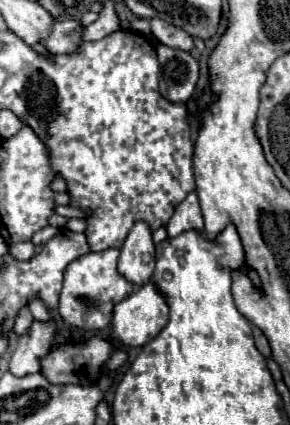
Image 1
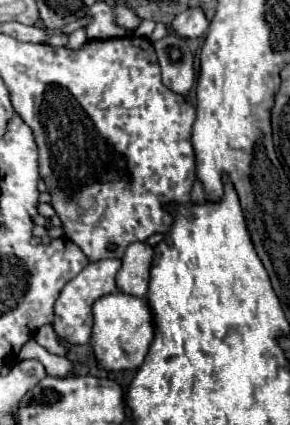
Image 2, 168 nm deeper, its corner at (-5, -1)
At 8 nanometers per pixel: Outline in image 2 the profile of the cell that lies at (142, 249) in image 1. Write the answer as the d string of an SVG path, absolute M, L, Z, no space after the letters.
M135 241L123 255L123 265L117 273L119 291L135 297L145 297L149 289L149 269L153 265L153 247L145 241Z

